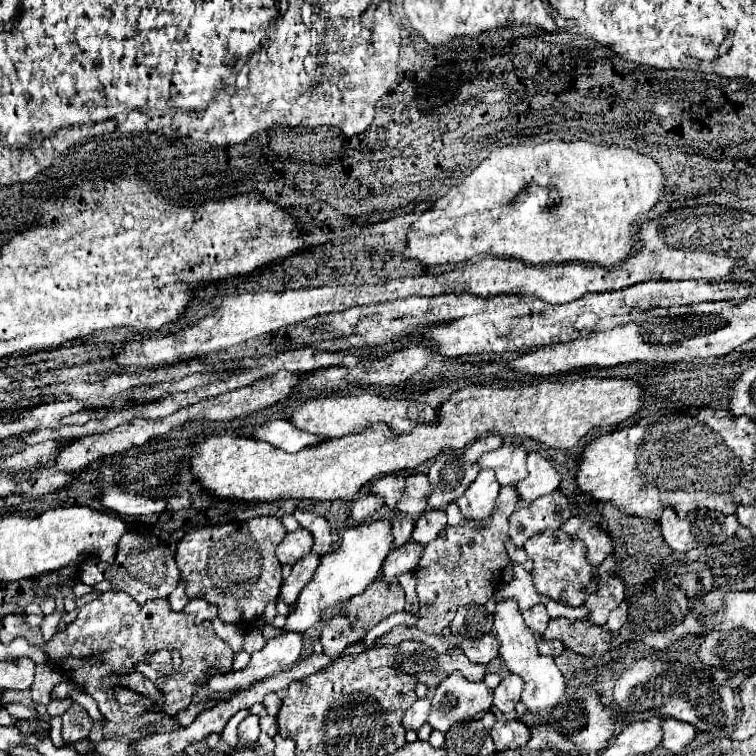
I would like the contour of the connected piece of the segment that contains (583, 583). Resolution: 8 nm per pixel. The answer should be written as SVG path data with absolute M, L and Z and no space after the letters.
M546 530L528 538L524 550L544 550L542 556L534 558L536 564L532 566L532 576L540 594L568 606L582 606L586 598L598 590L598 566L586 562L586 546L578 538L560 530Z

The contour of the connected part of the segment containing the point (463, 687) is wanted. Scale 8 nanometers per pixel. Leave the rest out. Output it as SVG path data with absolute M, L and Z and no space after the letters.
M450 674L432 698L428 724L446 732L454 722L462 722L492 706L492 690L484 682L470 682L462 674Z

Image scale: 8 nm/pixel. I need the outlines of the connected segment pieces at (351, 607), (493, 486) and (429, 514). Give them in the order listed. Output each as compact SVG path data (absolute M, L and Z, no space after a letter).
M378 578L372 586L366 588L364 594L354 596L348 602L344 602L344 606L340 606L340 610L332 610L330 618L326 620L326 624L322 628L322 636L320 636L324 654L328 654L330 658L338 658L346 646L360 642L368 634L368 630L372 630L382 618L404 610L404 604L406 604L406 598L404 598L402 586L398 582L388 582L384 578Z
M482 470L478 478L468 486L466 494L462 494L456 502L468 520L482 524L488 518L488 514L492 514L498 490L500 484L496 482L496 474L492 474L492 470Z
M426 510L418 522L416 522L416 528L414 528L414 534L412 534L412 540L418 542L418 544L430 544L438 532L446 526L446 512L444 510Z

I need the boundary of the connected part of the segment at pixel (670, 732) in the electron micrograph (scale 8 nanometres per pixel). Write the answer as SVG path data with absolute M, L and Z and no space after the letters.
M668 718L664 722L662 730L664 730L662 746L674 754L684 752L684 748L688 744L692 744L692 740L696 738L696 728L692 728L692 724L686 724L686 722L680 722L674 718Z

